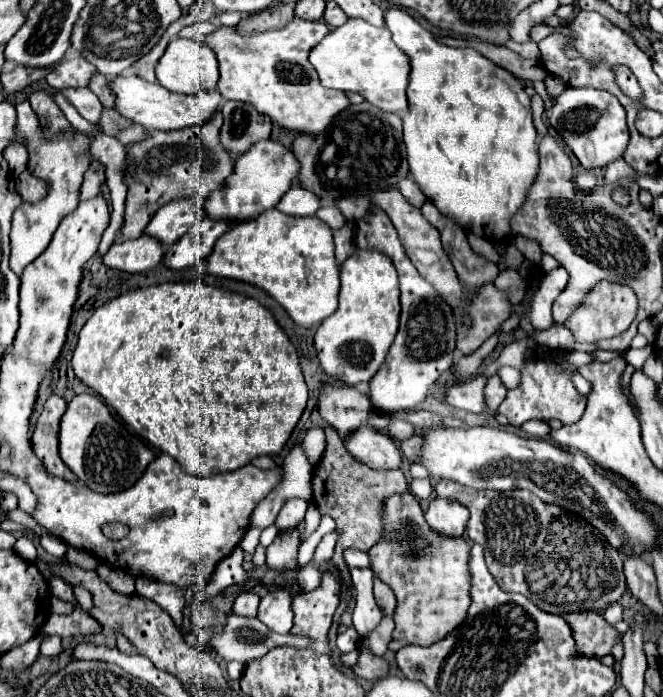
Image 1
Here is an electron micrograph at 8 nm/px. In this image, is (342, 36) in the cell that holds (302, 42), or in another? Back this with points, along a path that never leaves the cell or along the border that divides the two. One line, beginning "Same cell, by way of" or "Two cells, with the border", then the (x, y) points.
Two cells, with the border (331, 29), (331, 32), (322, 42), (316, 44), (310, 50), (309, 59), (318, 73), (322, 86), (329, 89), (343, 90), (347, 93)

